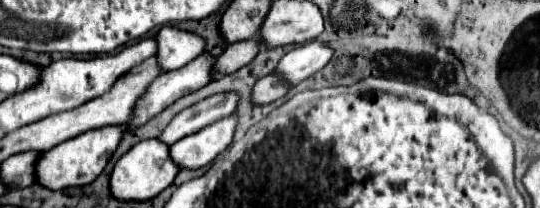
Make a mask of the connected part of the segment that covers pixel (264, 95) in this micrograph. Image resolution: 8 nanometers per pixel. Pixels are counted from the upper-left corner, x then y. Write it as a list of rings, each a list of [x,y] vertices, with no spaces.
[[[267,75],[267,77],[259,79],[259,83],[255,83],[255,87],[251,91],[251,101],[253,101],[253,105],[267,105],[267,103],[281,99],[287,91],[289,91],[289,87],[277,75]]]

